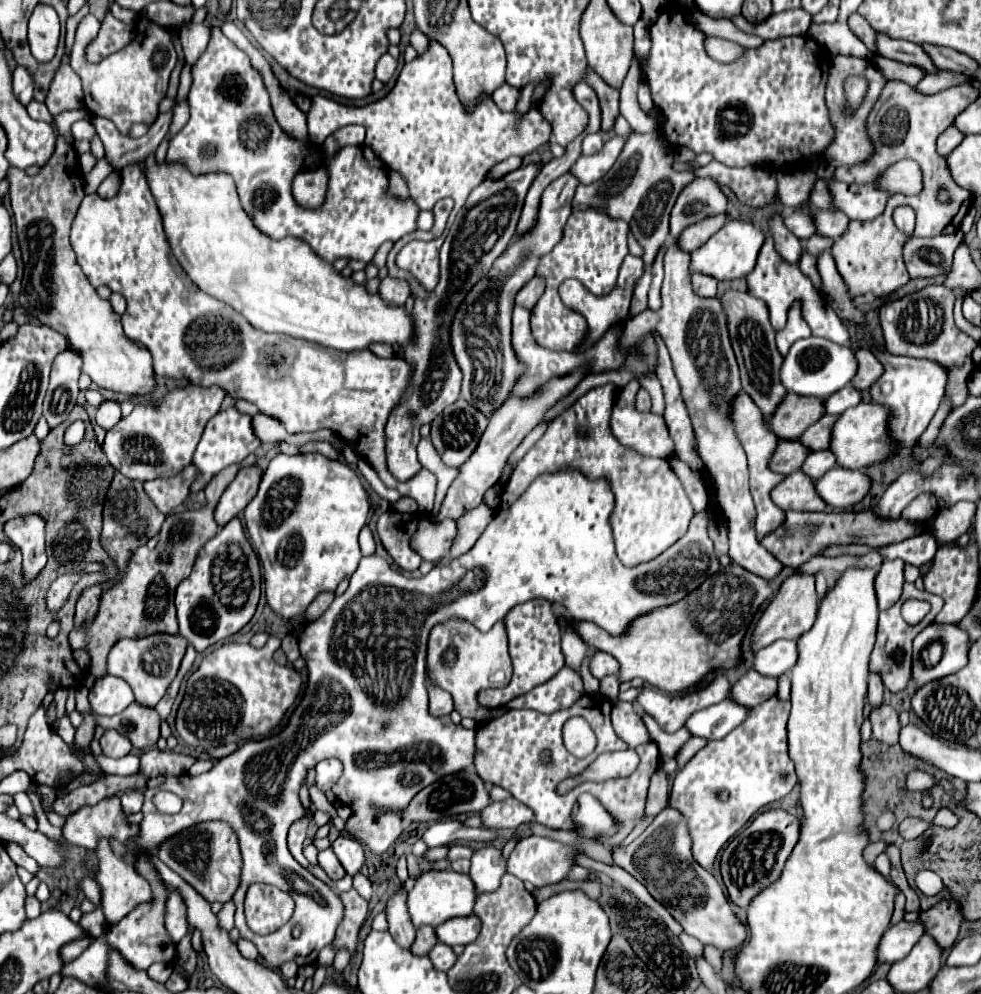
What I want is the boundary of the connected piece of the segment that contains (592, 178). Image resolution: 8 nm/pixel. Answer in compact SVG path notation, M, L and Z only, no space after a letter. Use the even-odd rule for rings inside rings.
M616 135L612 139L608 139L602 147L602 151L590 155L590 157L578 157L578 161L572 167L572 173L580 179L580 183L590 185L600 181L614 165L614 161L618 159L620 151L624 147L624 137Z

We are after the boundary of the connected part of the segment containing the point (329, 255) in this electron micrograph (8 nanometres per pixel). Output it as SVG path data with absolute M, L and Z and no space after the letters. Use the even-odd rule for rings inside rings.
M220 27L210 29L210 43L204 51L204 55L192 65L192 87L188 93L188 105L190 105L190 119L184 125L184 129L170 141L166 163L180 163L194 175L206 175L206 173L228 173L234 177L240 203L252 223L266 233L272 239L284 239L284 237L296 237L304 239L316 255L320 255L324 261L334 263L336 259L358 259L364 263L370 263L376 249L384 241L398 241L406 233L412 233L416 229L416 215L418 207L414 201L398 203L386 195L388 187L388 175L386 165L380 161L380 157L372 149L364 147L346 147L336 153L336 157L330 161L330 183L328 183L328 197L326 203L320 209L302 209L296 205L290 193L290 185L294 175L300 169L310 169L314 165L322 165L324 153L322 147L316 143L300 143L294 137L290 137L276 121L270 105L270 95L264 85L264 79L258 69L252 67L250 57L240 51L230 39L224 37ZM202 145L214 145L216 155L210 159L204 159L200 155Z

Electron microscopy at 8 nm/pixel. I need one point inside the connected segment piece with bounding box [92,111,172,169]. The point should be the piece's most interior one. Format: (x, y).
(121, 151)

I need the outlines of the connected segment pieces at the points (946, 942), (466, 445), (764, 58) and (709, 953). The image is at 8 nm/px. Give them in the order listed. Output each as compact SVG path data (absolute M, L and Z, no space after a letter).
M944 899L938 905L934 905L932 909L928 909L926 913L920 913L926 933L932 935L942 949L952 947L958 939L960 925L964 921L962 907L958 907L958 905L960 903L954 899L950 899L950 901Z
M458 399L432 421L430 437L442 461L450 467L460 467L478 447L486 427L488 417L474 405Z
M676 1L668 3L658 19L650 27L652 49L644 59L644 79L650 87L652 101L662 109L666 121L662 123L662 135L670 147L688 147L694 153L708 151L716 161L728 167L770 165L776 171L792 171L792 155L798 165L810 165L824 159L826 149L834 141L834 125L824 101L824 89L830 77L828 51L806 35L792 35L774 41L764 41L756 49L744 49L742 57L732 63L714 61L706 49L706 35L698 31L690 19L686 7Z
M706 945L704 947L704 956L706 957L707 961L714 967L714 971L717 974L720 974L722 969L722 952L720 952L715 947L710 945Z

